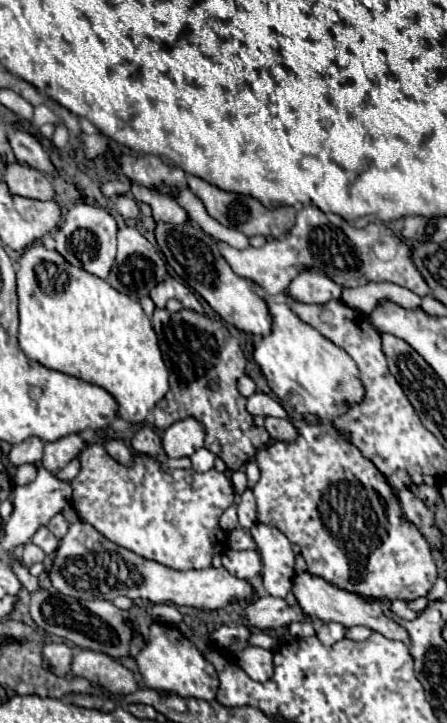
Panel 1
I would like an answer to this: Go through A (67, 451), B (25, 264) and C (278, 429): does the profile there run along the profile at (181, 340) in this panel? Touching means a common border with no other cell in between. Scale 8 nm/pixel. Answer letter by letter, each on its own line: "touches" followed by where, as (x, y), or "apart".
A: apart
B: touches (164, 364)
C: touches (267, 431)

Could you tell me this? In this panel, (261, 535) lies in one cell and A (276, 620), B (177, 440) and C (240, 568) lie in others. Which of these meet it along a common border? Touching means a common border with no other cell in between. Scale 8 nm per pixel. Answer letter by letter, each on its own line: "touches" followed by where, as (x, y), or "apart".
A: touches (276, 597)
B: apart
C: touches (261, 562)

